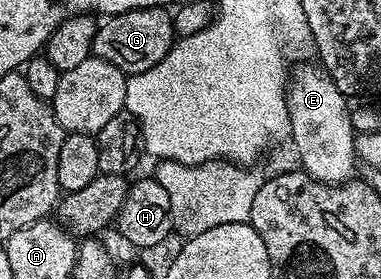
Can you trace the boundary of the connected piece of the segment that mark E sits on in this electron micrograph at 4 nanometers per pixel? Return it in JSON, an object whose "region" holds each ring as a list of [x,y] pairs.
{"region":[[[314,66],[296,67],[287,83],[289,134],[301,157],[300,169],[310,174],[314,182],[348,182],[354,177],[353,165],[359,162],[358,147],[353,147],[351,106],[324,69]]]}

